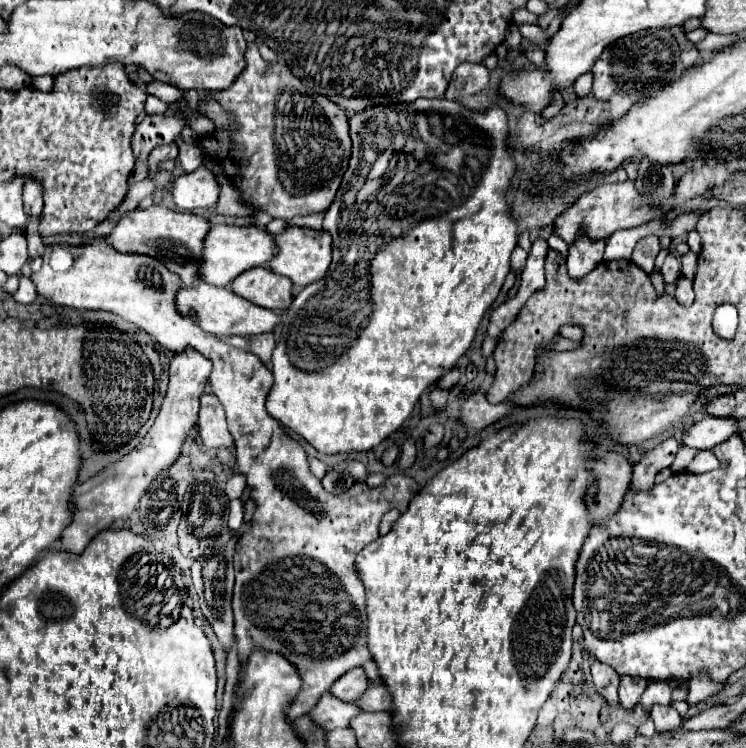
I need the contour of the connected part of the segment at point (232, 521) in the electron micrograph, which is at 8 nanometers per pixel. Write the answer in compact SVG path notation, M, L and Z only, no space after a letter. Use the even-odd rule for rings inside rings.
M241 499L230 501L230 514L228 518L228 527L232 531L237 531L243 523L243 506Z

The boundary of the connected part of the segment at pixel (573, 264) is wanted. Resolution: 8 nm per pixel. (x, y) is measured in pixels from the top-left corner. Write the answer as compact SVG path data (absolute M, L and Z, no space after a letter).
M580 236L576 240L576 244L570 248L568 252L568 276L572 276L574 280L584 278L588 272L592 272L596 268L596 264L600 264L604 258L604 246L606 242L590 242L586 236Z

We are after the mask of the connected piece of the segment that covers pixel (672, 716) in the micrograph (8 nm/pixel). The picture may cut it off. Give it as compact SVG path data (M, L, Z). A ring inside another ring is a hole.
M654 704L650 710L650 718L656 724L656 732L668 732L668 730L676 730L678 726L682 726L682 718L672 706Z

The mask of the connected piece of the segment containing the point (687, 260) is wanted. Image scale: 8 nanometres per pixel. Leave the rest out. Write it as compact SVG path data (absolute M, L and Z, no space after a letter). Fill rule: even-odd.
M686 252L684 256L682 256L682 274L688 278L688 280L692 280L694 278L694 274L696 274L696 254L694 252Z

